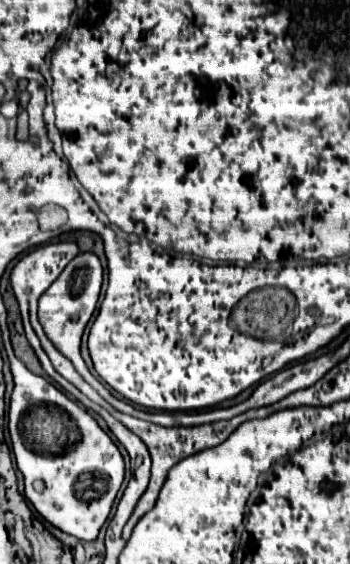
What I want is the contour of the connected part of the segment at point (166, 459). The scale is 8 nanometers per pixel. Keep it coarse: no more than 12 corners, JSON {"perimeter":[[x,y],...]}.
{"perimeter":[[106,406],[146,442],[152,478],[122,540],[154,506],[166,474],[182,458],[224,442],[242,422],[270,406],[202,426],[158,426]]}

